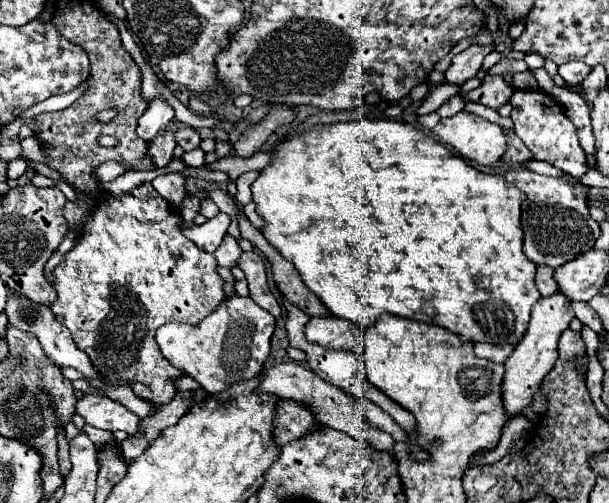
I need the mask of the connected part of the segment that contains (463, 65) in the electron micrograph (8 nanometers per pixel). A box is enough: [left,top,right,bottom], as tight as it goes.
[446,46,494,86]

